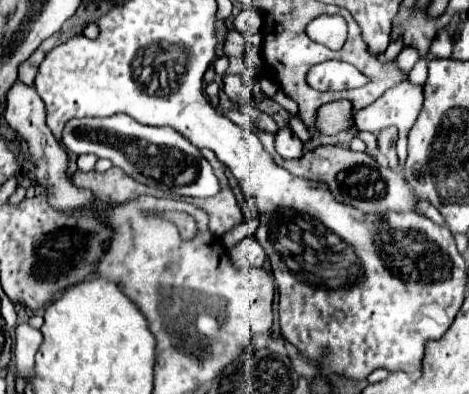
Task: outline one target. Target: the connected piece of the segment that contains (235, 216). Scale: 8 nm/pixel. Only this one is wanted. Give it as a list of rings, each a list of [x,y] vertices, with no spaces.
[[[203,148],[203,156],[207,158],[207,162],[211,164],[211,168],[215,170],[215,176],[219,178],[219,194],[213,196],[213,198],[189,198],[191,204],[199,206],[201,210],[207,212],[209,216],[209,230],[211,234],[215,236],[221,236],[223,232],[231,230],[233,226],[237,226],[239,222],[243,222],[243,214],[241,214],[241,208],[235,200],[235,194],[231,192],[229,184],[227,184],[227,178],[223,174],[223,164],[217,160],[217,156]]]

